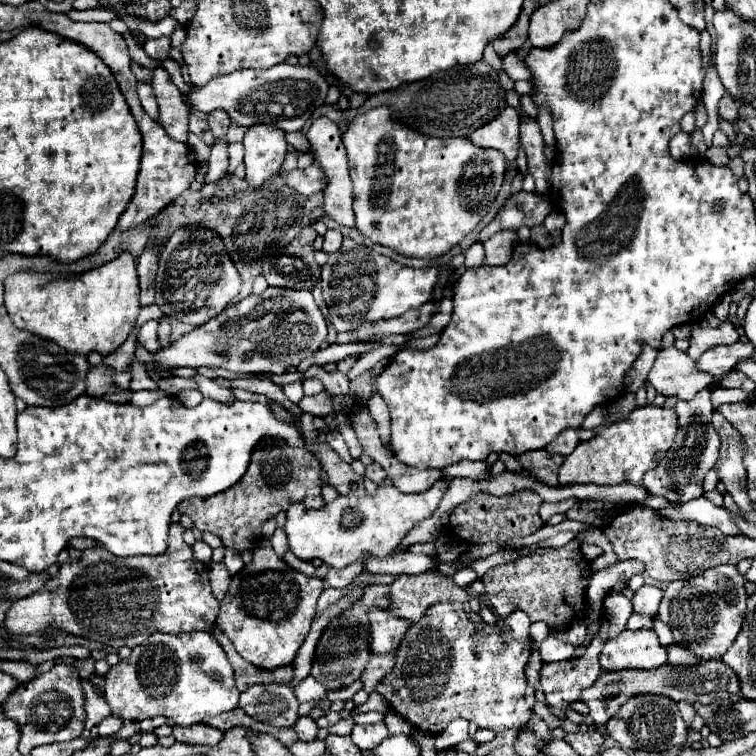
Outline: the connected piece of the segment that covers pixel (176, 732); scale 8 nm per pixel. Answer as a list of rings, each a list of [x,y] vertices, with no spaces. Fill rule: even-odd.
[[[193,724],[187,728],[173,728],[173,736],[177,742],[185,742],[185,744],[203,744],[203,746],[215,746],[221,742],[223,732],[221,730],[213,730],[211,726],[205,724]]]

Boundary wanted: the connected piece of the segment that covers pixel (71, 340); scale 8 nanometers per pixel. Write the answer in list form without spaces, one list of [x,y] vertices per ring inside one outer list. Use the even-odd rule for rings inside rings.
[[[121,254],[97,270],[61,278],[17,272],[5,280],[5,308],[19,330],[51,340],[71,354],[111,354],[127,340],[141,310],[137,260]]]

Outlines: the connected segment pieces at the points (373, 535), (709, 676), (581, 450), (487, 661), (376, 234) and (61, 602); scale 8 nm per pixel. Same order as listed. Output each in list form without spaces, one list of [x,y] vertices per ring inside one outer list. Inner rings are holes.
[[[447,480],[435,482],[423,494],[403,494],[395,486],[377,486],[375,496],[337,496],[325,508],[305,512],[301,512],[301,504],[293,504],[287,510],[287,524],[283,528],[289,538],[289,550],[299,560],[311,562],[319,558],[331,568],[345,568],[367,556],[383,558],[401,544],[415,524],[435,512],[445,488]]]
[[[709,660],[695,666],[673,666],[665,662],[659,668],[653,670],[619,670],[619,672],[603,672],[601,678],[581,694],[581,700],[589,706],[589,716],[595,724],[607,724],[611,718],[617,716],[619,708],[633,696],[639,694],[661,694],[671,698],[673,702],[701,702],[701,704],[715,704],[721,702],[721,698],[727,698],[731,694],[739,692],[737,676],[729,666],[725,666],[721,660]]]
[[[645,406],[635,408],[627,420],[613,422],[597,432],[589,442],[581,442],[563,462],[559,470],[559,484],[641,484],[641,478],[647,470],[653,470],[657,462],[665,456],[665,450],[673,444],[677,432],[677,414],[675,410]]]
[[[445,602],[431,606],[425,616],[415,622],[409,632],[405,634],[399,652],[397,652],[397,672],[401,676],[393,678],[387,676],[383,682],[377,684],[377,692],[391,704],[391,708],[401,714],[413,728],[425,734],[439,734],[445,726],[455,718],[475,720],[479,728],[489,728],[493,732],[503,732],[509,728],[521,730],[529,718],[531,710],[525,704],[525,664],[531,656],[531,636],[529,636],[531,620],[525,612],[515,610],[511,616],[499,620],[495,626],[483,622],[471,622],[459,602]],[[475,630],[487,630],[487,642],[475,642]]]
[[[389,106],[359,114],[343,132],[349,172],[353,180],[353,208],[357,230],[371,242],[389,246],[409,258],[439,258],[457,246],[493,206],[505,176],[505,158],[499,150],[477,148],[467,138],[429,138],[391,122]]]
[[[171,524],[169,548],[163,556],[133,556],[117,558],[107,550],[83,550],[81,558],[69,558],[55,576],[51,576],[37,592],[17,600],[5,620],[5,628],[13,634],[43,634],[45,628],[55,626],[63,632],[97,640],[113,648],[129,646],[135,648],[153,632],[191,632],[191,630],[211,630],[219,612],[219,602],[211,594],[209,570],[205,564],[193,560],[193,550],[183,542],[183,526]]]

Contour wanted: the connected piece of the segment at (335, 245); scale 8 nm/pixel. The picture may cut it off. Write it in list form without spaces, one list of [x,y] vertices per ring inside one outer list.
[[[327,230],[327,234],[323,236],[323,252],[325,254],[333,254],[335,250],[341,248],[341,240],[343,240],[343,234],[339,230]]]

